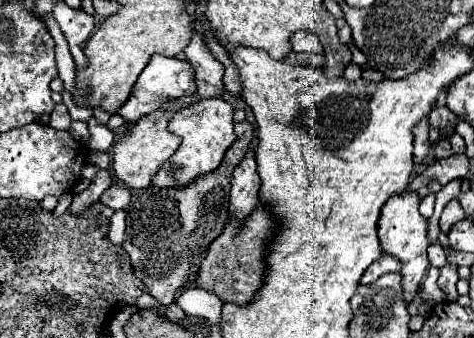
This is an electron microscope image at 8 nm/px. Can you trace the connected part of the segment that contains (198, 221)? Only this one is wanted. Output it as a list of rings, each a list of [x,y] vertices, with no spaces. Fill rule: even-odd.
[[[248,121],[236,123],[234,133],[236,141],[224,153],[224,159],[216,171],[194,179],[184,187],[150,187],[148,191],[140,191],[124,209],[128,227],[122,247],[130,255],[134,275],[144,283],[146,293],[152,295],[162,307],[168,307],[174,301],[178,289],[182,289],[188,275],[204,257],[208,243],[220,235],[220,229],[224,229],[224,223],[228,221],[232,169],[240,163],[252,143],[252,125]]]

